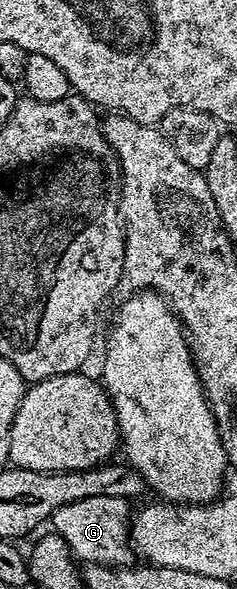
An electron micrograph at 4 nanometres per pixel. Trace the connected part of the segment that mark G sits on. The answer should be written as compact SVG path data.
M88 497L79 503L67 503L53 512L52 532L69 545L69 552L78 562L91 565L125 567L135 557L131 544L131 507L118 497Z

